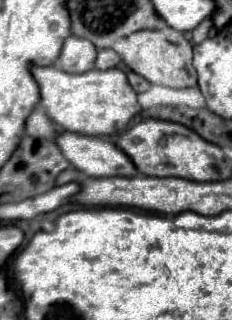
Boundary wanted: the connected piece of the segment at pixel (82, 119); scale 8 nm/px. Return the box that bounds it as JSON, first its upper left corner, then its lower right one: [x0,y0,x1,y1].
[31,66,141,136]

